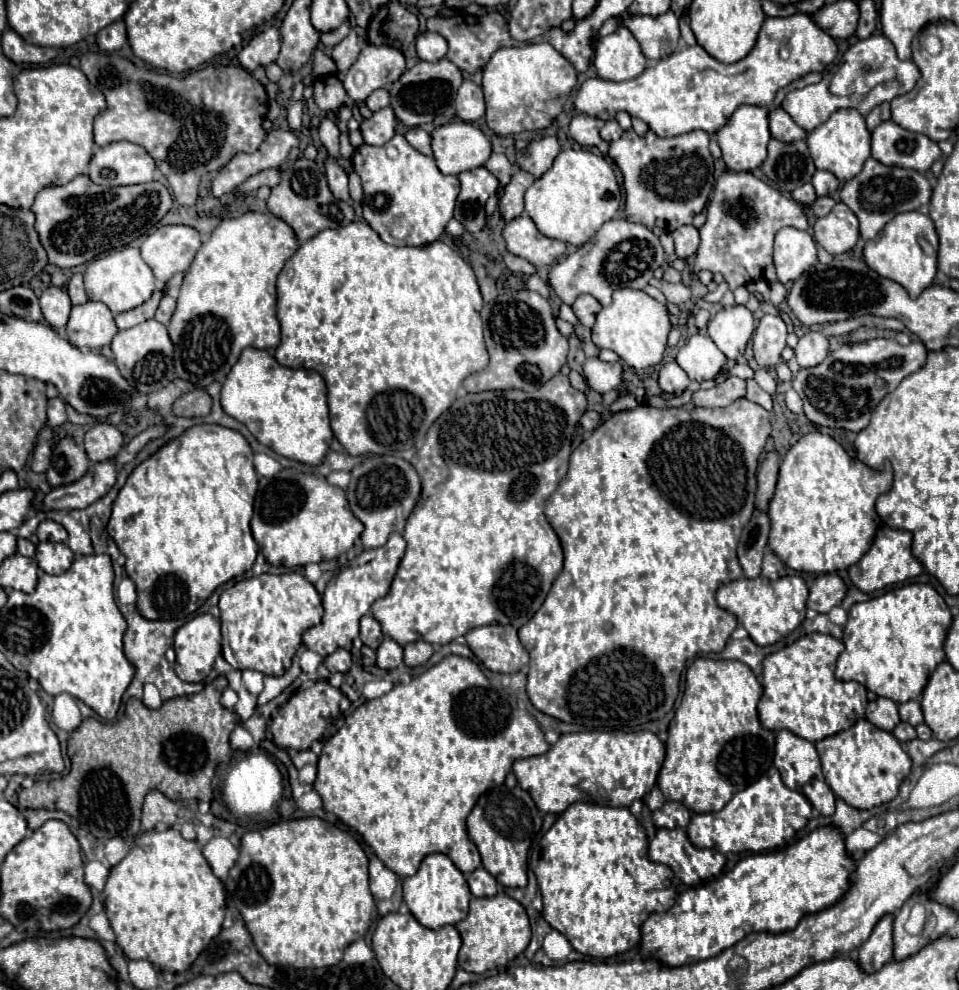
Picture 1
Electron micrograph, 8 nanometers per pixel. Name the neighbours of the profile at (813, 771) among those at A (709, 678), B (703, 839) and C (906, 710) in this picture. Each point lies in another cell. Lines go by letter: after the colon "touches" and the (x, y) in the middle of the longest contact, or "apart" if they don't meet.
A: touches (774, 749)
B: touches (783, 782)
C: apart

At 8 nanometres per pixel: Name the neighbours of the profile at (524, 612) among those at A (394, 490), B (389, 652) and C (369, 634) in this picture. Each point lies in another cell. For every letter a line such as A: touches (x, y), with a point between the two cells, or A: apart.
A: touches (419, 496)
B: touches (393, 640)
C: touches (378, 623)

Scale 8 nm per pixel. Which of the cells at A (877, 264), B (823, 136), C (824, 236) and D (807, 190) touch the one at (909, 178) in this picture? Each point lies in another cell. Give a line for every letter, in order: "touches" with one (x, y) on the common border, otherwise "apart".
A: touches (890, 220)
B: touches (858, 173)
C: touches (854, 216)
D: apart

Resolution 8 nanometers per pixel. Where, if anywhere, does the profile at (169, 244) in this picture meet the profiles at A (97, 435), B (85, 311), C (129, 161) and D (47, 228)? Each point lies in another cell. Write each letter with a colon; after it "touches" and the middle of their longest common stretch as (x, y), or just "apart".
A: apart
B: apart
C: apart
D: touches (149, 232)

